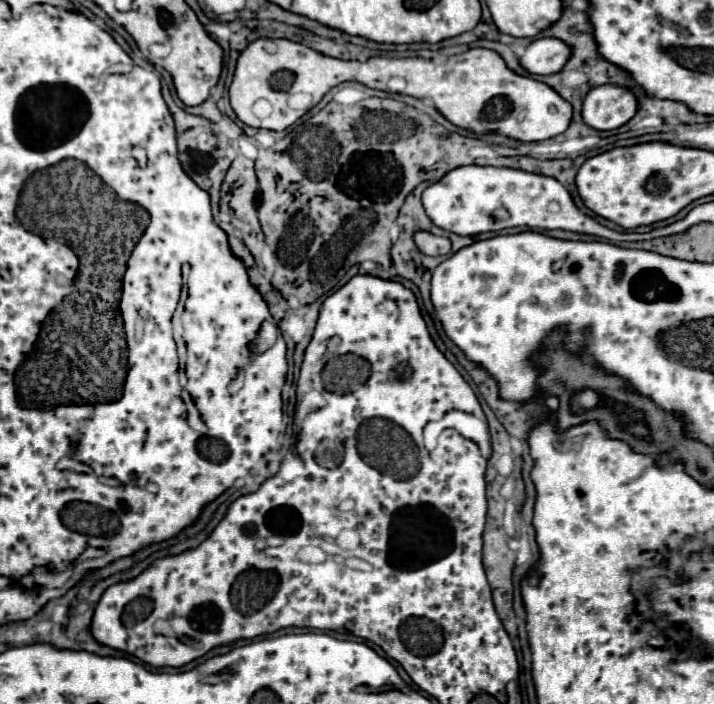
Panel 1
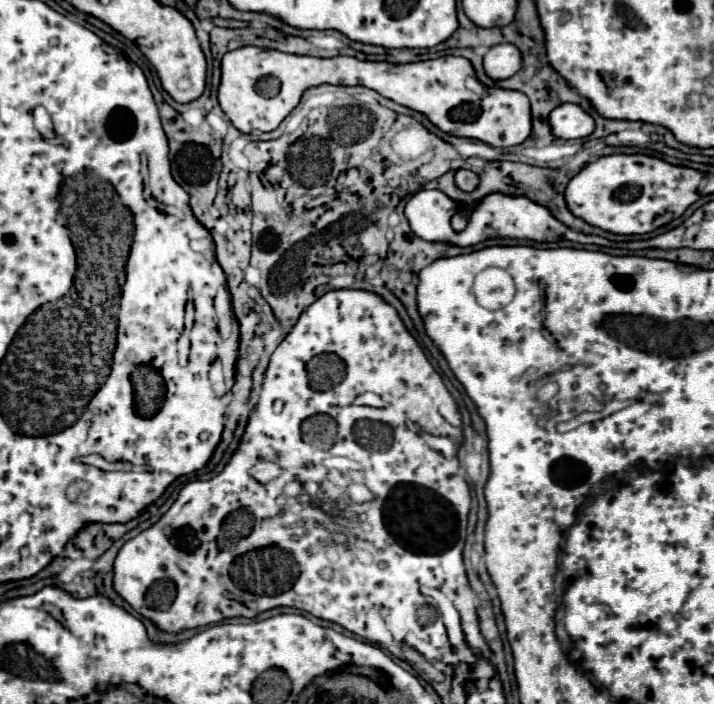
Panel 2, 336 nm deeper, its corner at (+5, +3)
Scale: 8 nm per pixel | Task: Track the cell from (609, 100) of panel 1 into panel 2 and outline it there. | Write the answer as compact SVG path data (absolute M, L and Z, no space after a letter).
M565 103L549 113L551 133L559 139L583 139L593 133L593 119L581 107Z

